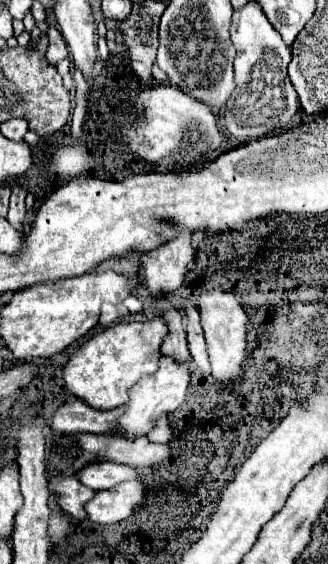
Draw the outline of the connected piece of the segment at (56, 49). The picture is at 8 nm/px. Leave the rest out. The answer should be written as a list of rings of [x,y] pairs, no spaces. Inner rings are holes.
[[[49,26],[47,36],[49,36],[47,58],[49,58],[49,62],[51,62],[51,64],[57,64],[59,60],[63,60],[63,58],[67,58],[67,56],[69,56],[69,54],[67,54],[67,42],[63,40],[61,32],[59,32],[55,26]]]

